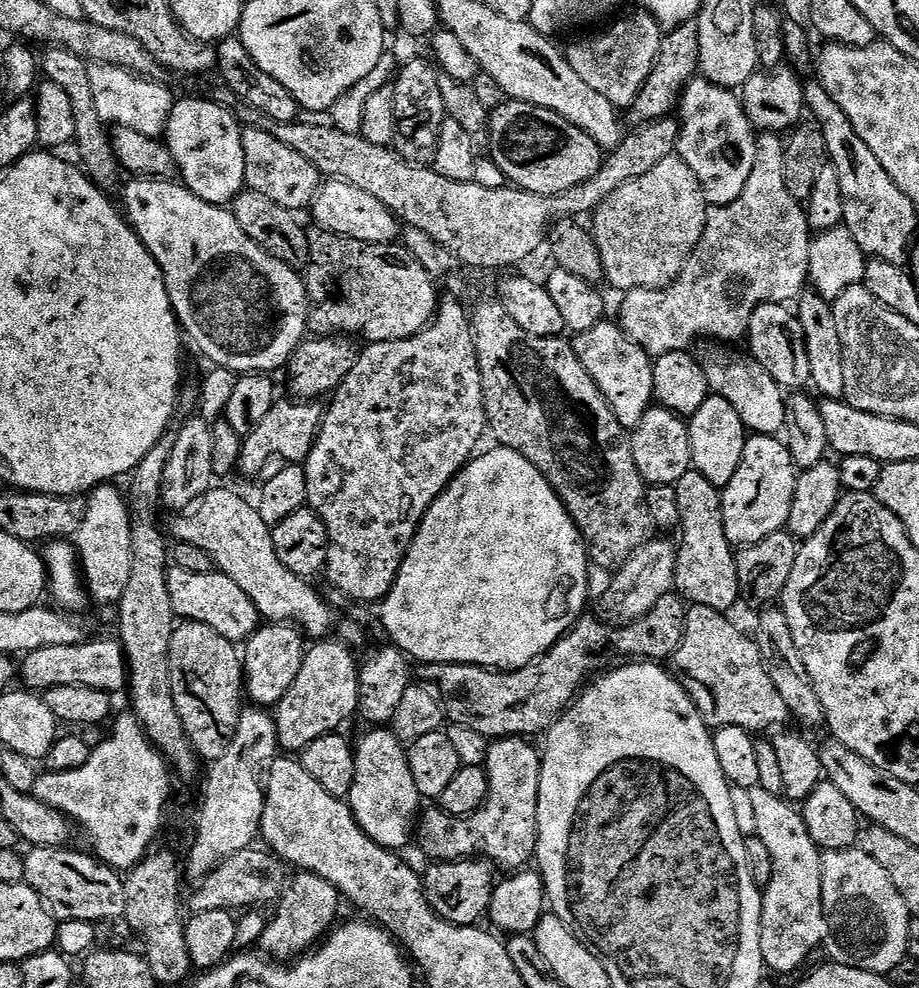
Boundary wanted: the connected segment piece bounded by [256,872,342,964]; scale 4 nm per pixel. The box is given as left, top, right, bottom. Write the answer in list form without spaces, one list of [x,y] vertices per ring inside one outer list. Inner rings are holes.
[[[300,872],[296,874],[296,878],[289,881],[281,893],[277,904],[275,905],[276,912],[274,916],[271,915],[266,928],[261,934],[257,942],[257,949],[269,959],[280,964],[286,964],[298,957],[301,957],[308,946],[312,945],[317,939],[317,942],[329,931],[328,926],[333,922],[339,904],[342,904],[342,898],[336,887],[332,886],[330,882],[325,879],[318,878],[312,873]]]

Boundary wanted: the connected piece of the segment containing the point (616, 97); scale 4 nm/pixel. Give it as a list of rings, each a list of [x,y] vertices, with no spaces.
[[[639,10],[633,16],[624,16],[617,24],[609,26],[597,36],[588,36],[566,48],[566,59],[574,74],[586,82],[586,86],[598,90],[617,110],[632,107],[642,86],[650,78],[656,60],[660,57],[662,26],[647,10]]]

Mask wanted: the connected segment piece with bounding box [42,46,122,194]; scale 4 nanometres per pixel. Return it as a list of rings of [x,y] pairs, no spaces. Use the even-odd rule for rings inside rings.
[[[52,46],[49,52],[42,56],[42,76],[47,83],[62,86],[66,90],[74,109],[74,149],[80,155],[79,163],[89,180],[105,194],[119,193],[122,188],[122,169],[120,160],[112,149],[112,138],[106,123],[98,116],[94,106],[93,87],[90,86],[90,74],[88,73],[89,61],[75,56],[62,47]]]

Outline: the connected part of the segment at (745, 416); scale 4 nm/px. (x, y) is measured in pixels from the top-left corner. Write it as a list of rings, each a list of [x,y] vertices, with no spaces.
[[[700,342],[695,345],[694,355],[696,361],[702,366],[702,374],[706,374],[709,389],[734,406],[734,410],[741,416],[741,421],[749,433],[762,436],[776,436],[783,433],[786,428],[786,411],[784,412],[783,394],[785,395],[785,393],[782,391],[781,385],[777,384],[774,378],[770,378],[767,370],[760,365],[759,359],[751,360],[750,357],[743,356],[742,353],[735,352],[732,348],[735,347],[724,342]]]

